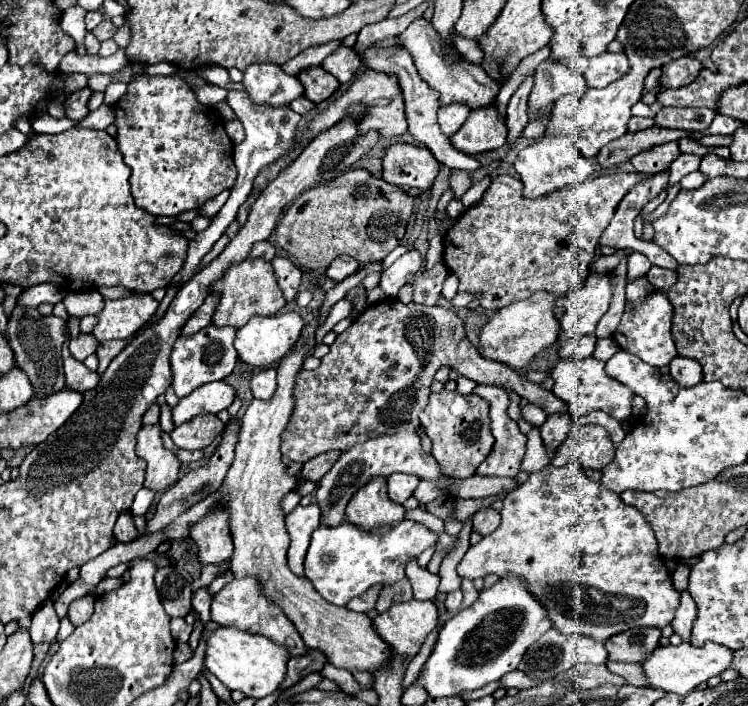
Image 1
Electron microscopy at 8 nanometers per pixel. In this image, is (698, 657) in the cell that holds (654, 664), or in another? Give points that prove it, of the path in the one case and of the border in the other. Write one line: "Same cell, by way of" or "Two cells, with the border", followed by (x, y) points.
Same cell, by way of (676, 664)

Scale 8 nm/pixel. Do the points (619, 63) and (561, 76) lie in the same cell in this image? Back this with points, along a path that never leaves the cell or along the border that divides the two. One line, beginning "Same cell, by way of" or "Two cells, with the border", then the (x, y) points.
Two cells, with the border (567, 63), (571, 71), (580, 73), (582, 76), (584, 76), (584, 78), (586, 79), (587, 87)

